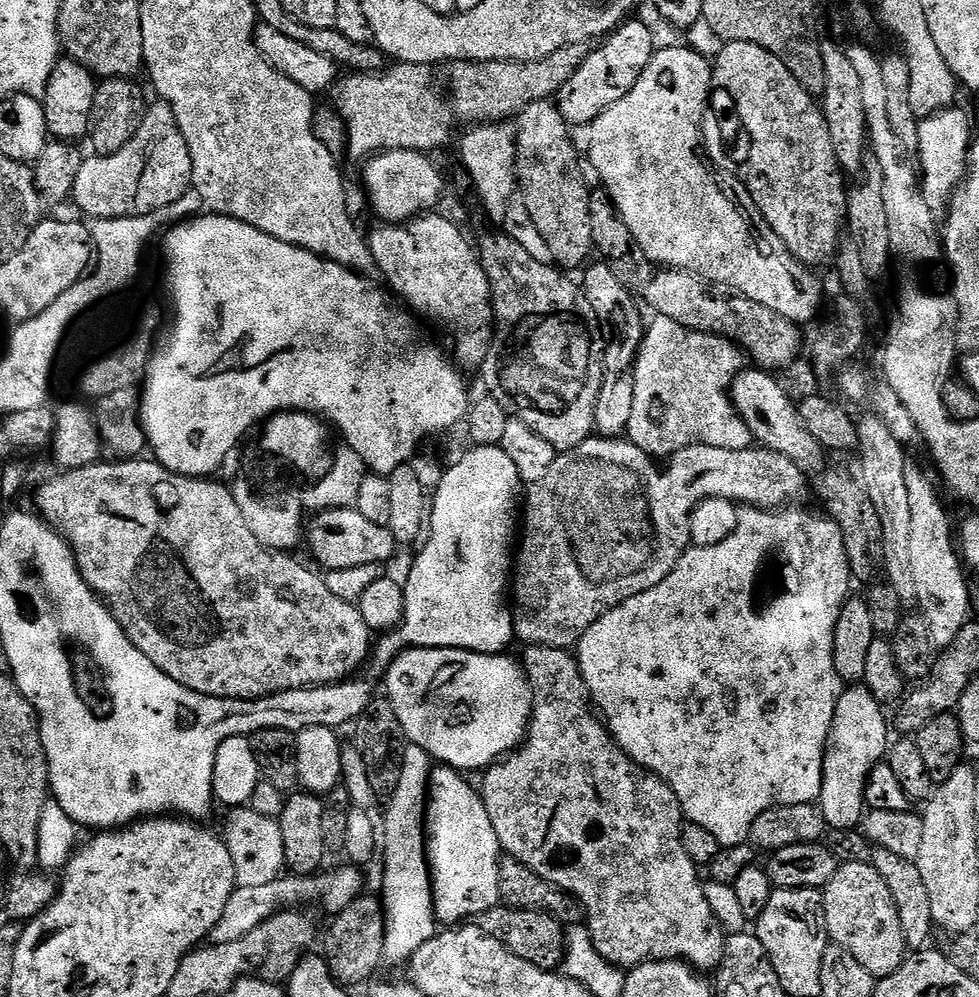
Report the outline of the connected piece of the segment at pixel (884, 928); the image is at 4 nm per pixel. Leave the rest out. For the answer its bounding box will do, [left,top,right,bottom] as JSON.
[822,864,906,978]

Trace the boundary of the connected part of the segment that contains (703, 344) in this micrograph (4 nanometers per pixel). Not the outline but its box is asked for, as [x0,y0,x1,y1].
[627,316,753,458]

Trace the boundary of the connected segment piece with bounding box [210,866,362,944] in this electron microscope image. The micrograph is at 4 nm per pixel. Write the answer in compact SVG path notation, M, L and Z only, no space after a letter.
M357 867L336 868L333 872L327 870L310 876L298 876L284 874L274 882L266 886L247 887L238 886L230 894L230 902L226 902L226 910L222 910L222 918L218 918L218 926L214 926L210 937L213 944L225 944L226 942L238 942L238 938L246 938L250 930L262 926L277 912L287 909L289 906L304 906L307 900L317 900L329 914L335 914L346 910L354 898L362 895L360 888L360 874Z

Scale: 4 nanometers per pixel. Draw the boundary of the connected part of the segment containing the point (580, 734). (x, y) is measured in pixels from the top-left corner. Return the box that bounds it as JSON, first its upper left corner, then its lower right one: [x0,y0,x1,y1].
[478,644,726,970]

